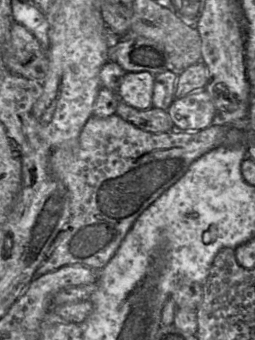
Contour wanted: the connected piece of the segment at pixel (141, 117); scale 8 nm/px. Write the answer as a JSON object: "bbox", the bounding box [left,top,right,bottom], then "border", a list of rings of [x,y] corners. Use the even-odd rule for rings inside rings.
{"bbox":[116,100,174,133],"border":[[[120,100],[116,108],[116,114],[123,120],[147,132],[161,133],[174,129],[167,110],[155,107],[138,110]]]}

